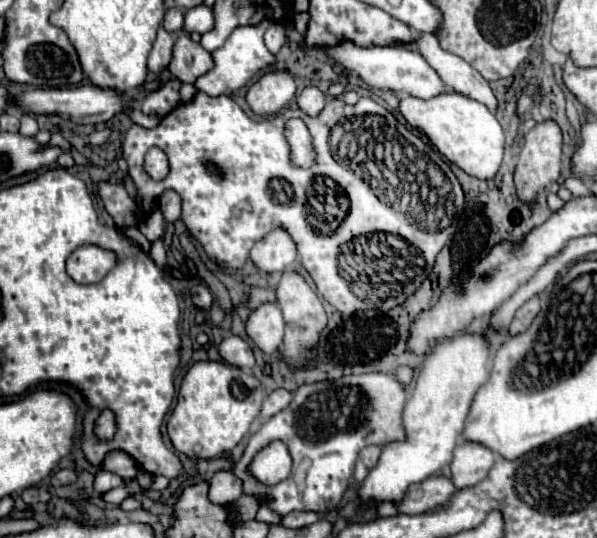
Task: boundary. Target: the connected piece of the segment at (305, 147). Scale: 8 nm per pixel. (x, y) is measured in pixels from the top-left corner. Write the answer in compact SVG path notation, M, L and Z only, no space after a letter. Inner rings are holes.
M300 119L288 121L288 125L284 127L284 137L288 137L288 145L292 149L292 163L296 167L308 169L310 165L314 165L316 151L312 149L312 135Z

